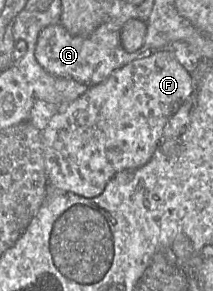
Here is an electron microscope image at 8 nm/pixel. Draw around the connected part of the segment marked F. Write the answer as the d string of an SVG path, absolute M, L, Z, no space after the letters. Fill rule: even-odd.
M171 49L156 50L133 60L104 81L89 86L83 95L59 109L41 131L49 184L85 198L100 195L116 174L139 169L151 160L169 118L191 93L192 75Z

